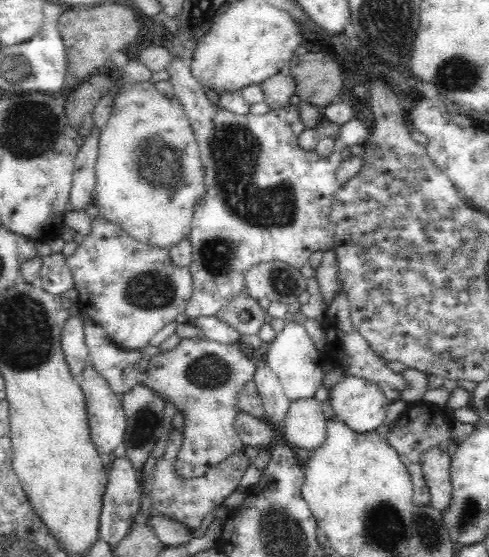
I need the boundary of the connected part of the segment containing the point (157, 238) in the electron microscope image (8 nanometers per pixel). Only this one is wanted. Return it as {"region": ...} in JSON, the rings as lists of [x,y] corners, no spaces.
{"region":[[[149,80],[146,82],[128,82],[118,88],[115,97],[114,110],[110,114],[108,122],[100,127],[100,138],[98,138],[98,158],[95,164],[96,184],[93,191],[93,203],[97,205],[99,216],[110,220],[114,224],[121,226],[132,238],[146,243],[150,246],[158,246],[160,248],[169,249],[181,240],[188,239],[191,233],[191,220],[195,213],[195,208],[199,206],[199,202],[204,198],[206,192],[205,172],[201,163],[201,154],[199,146],[191,127],[188,115],[185,113],[182,104],[175,98],[167,98],[159,94],[157,88]]]}

